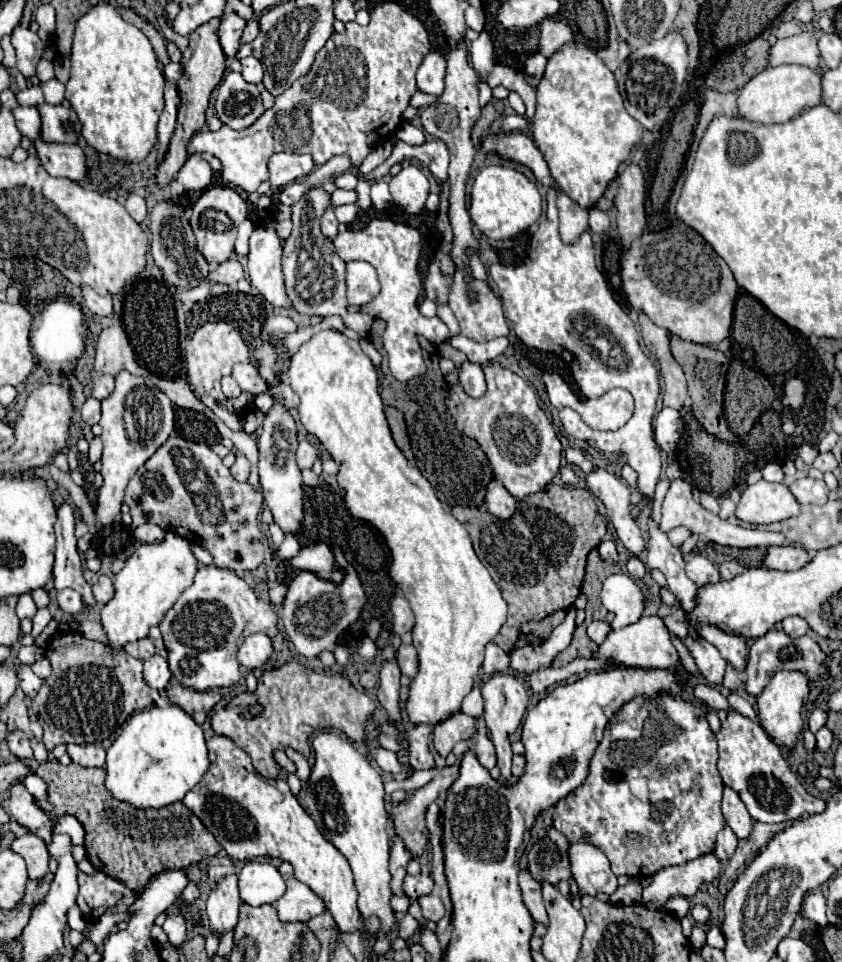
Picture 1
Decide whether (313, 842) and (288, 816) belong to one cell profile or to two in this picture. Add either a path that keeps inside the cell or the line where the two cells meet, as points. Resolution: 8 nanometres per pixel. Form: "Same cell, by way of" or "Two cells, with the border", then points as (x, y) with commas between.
Same cell, by way of (306, 826)

